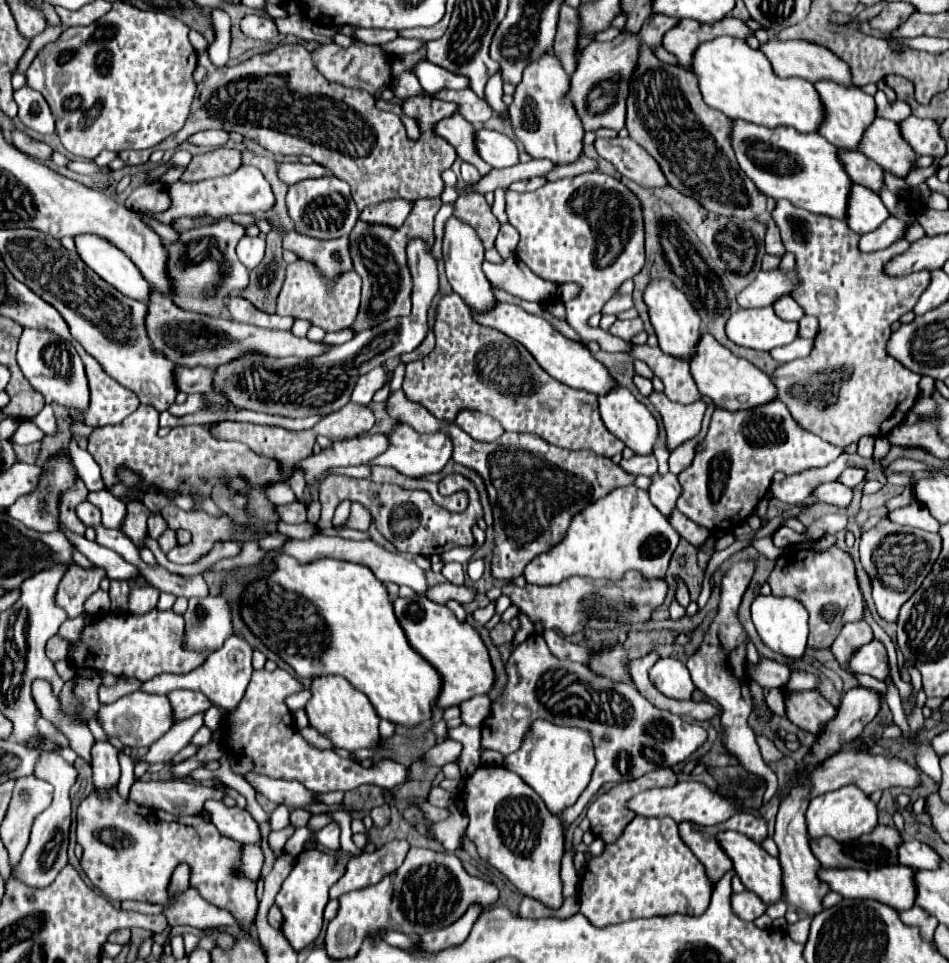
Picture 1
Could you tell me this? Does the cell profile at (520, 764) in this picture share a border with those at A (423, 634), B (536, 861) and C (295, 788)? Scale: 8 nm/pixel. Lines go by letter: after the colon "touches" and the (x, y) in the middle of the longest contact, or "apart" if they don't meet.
A: apart
B: touches (531, 787)
C: apart

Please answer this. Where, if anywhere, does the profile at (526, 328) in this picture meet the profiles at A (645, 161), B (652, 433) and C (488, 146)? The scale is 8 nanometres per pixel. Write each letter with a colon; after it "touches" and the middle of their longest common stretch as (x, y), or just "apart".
A: apart
B: touches (608, 392)
C: apart

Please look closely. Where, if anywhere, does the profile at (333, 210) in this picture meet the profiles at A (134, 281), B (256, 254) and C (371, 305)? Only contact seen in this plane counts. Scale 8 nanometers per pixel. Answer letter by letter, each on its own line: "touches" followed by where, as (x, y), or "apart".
A: apart
B: apart
C: touches (352, 226)

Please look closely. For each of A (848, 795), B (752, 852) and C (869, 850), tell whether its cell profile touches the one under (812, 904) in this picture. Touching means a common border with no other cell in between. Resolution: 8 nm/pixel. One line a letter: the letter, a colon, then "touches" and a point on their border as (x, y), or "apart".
A: touches (805, 820)
B: touches (782, 875)
C: touches (814, 854)

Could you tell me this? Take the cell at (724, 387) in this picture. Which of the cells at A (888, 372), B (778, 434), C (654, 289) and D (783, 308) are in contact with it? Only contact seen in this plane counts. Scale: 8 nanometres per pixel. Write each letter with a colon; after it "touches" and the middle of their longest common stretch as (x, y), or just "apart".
A: touches (775, 386)
B: touches (746, 410)
C: touches (696, 348)
D: apart

